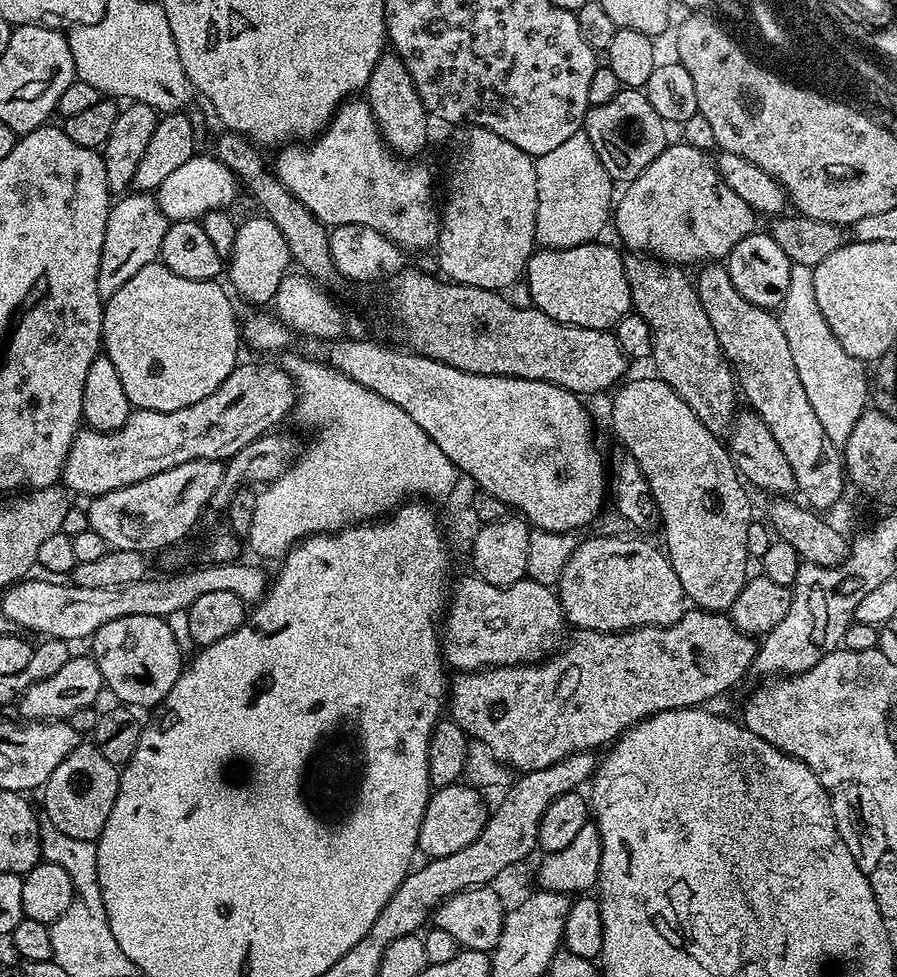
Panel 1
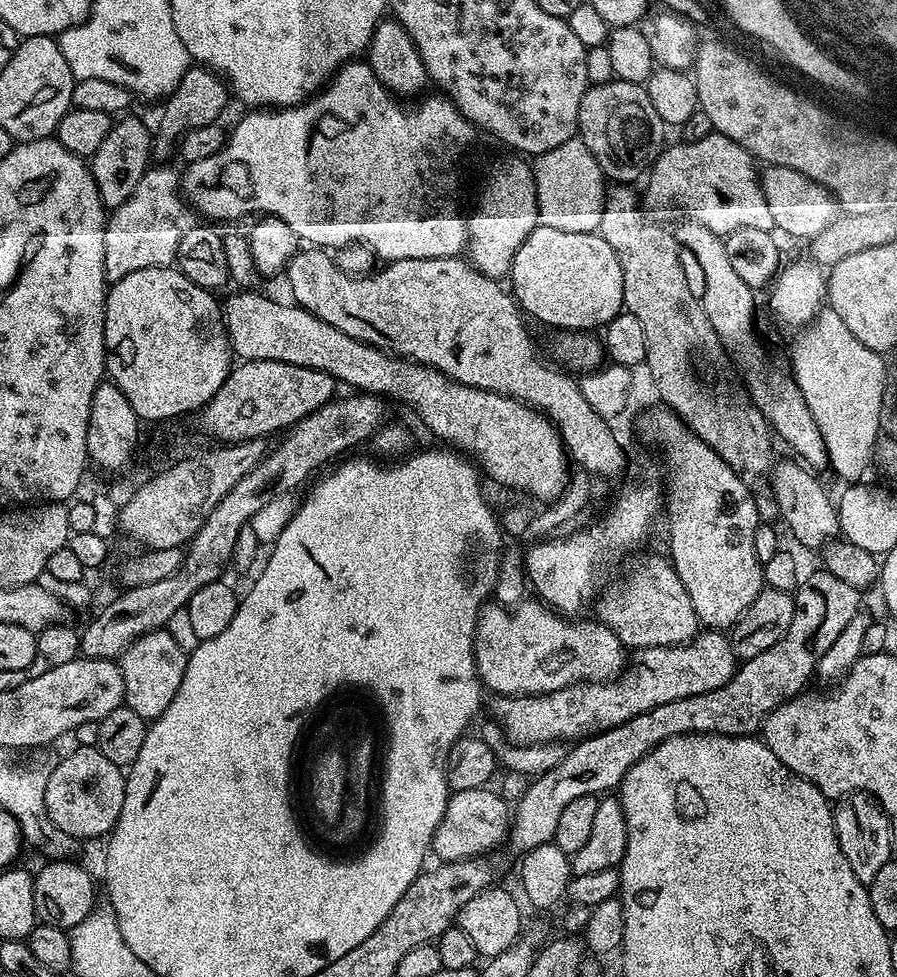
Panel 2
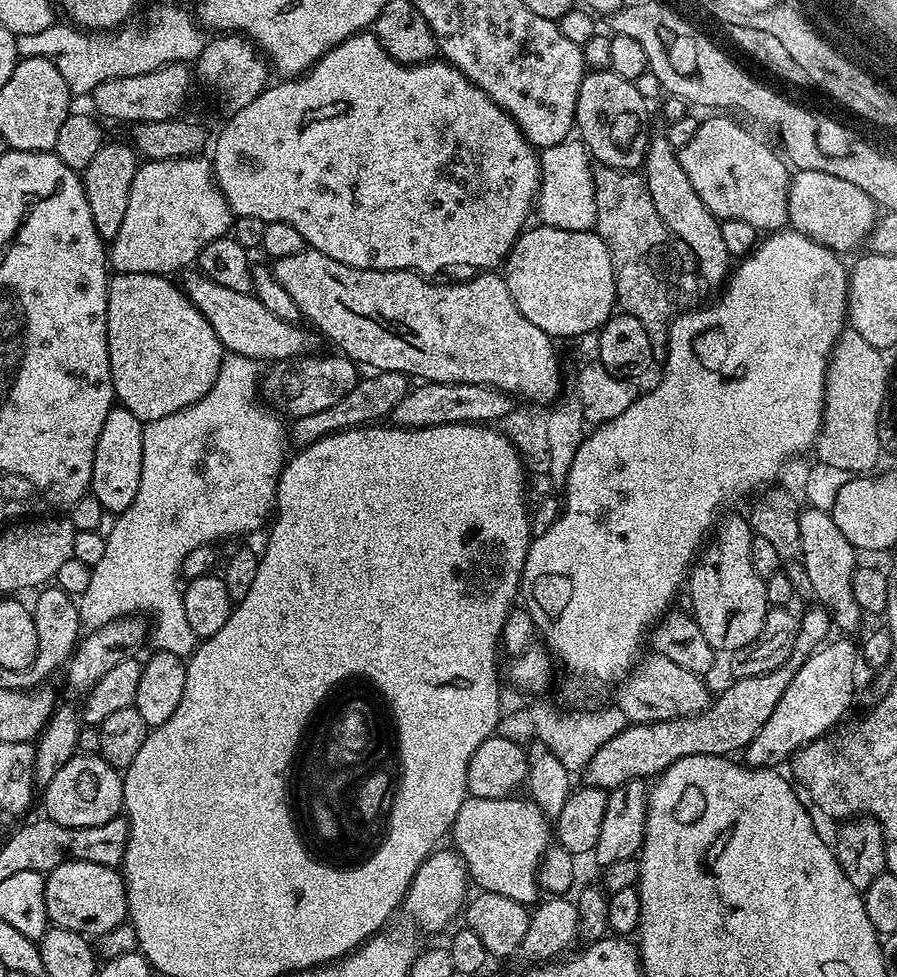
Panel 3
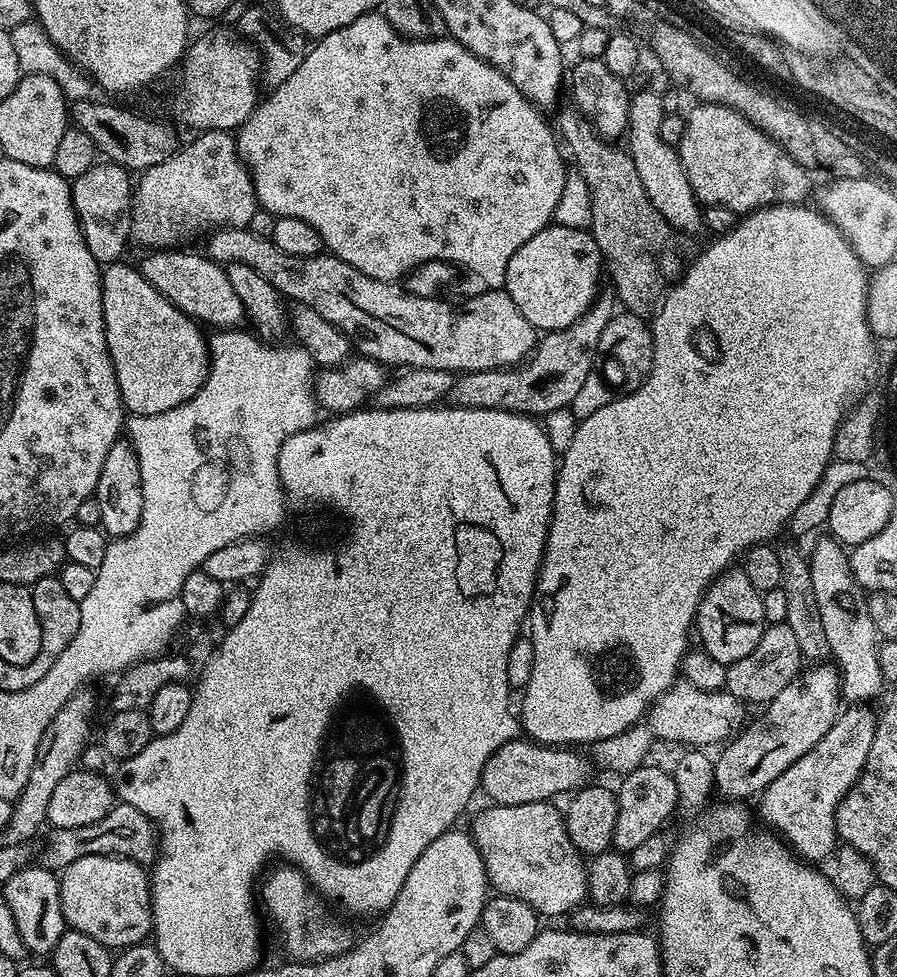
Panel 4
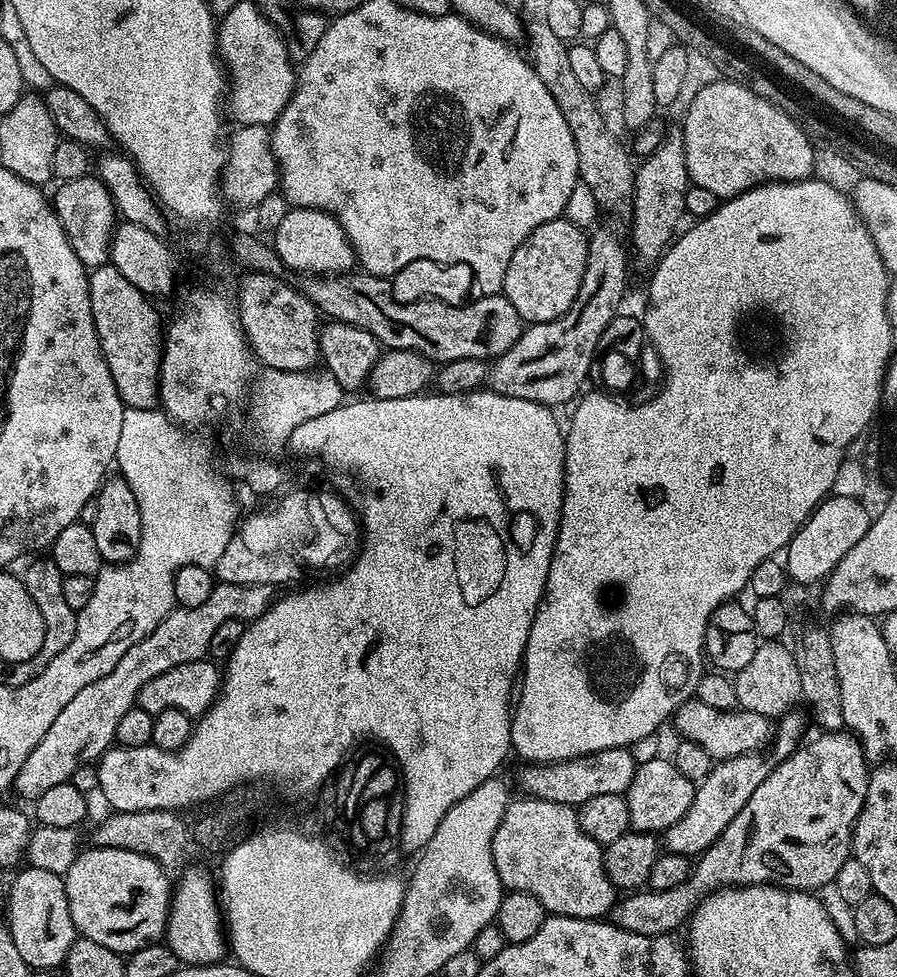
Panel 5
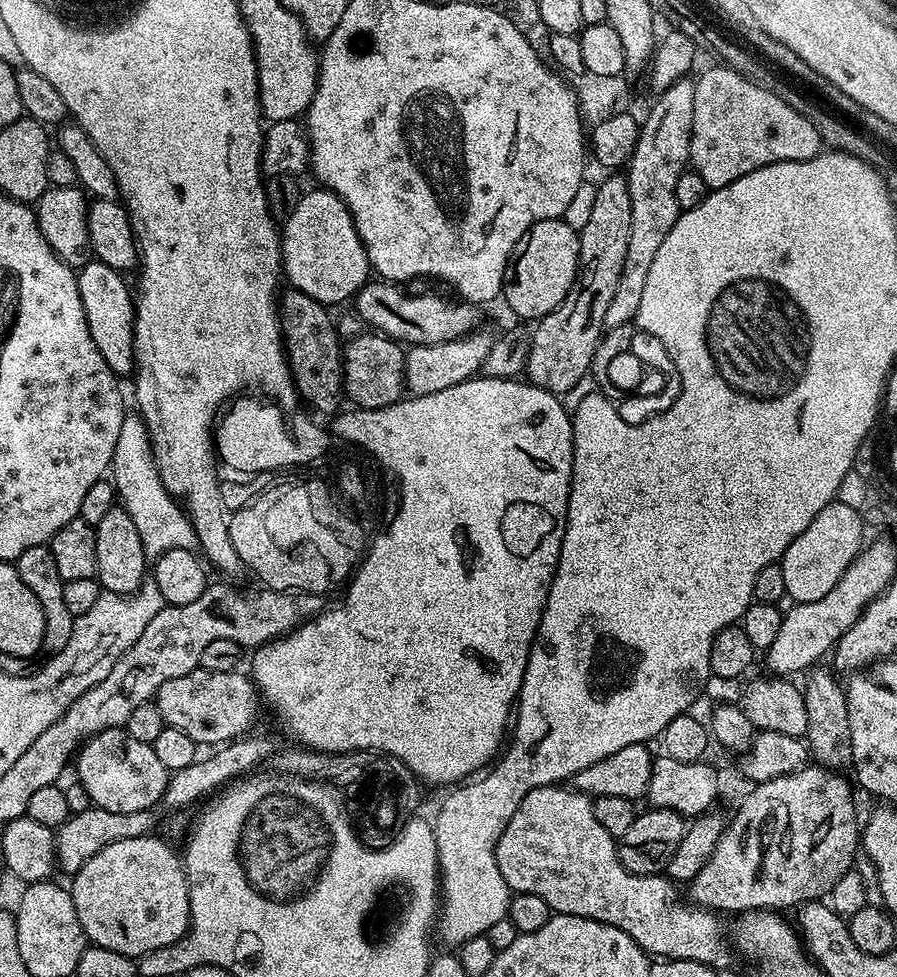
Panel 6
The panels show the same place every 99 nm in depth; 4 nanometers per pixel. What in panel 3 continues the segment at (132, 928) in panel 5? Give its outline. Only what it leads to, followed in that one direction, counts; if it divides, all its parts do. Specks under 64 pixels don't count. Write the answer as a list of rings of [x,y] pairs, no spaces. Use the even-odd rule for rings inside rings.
[[[62,862],[62,866],[45,875],[44,889],[46,912],[55,927],[99,938],[128,920],[128,891],[124,877],[110,866],[98,862]]]

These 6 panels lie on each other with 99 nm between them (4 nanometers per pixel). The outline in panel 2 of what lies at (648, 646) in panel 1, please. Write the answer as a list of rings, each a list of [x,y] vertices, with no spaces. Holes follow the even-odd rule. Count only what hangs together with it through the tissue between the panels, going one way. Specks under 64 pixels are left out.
[[[704,630],[686,644],[678,646],[654,646],[642,648],[631,657],[626,671],[611,682],[581,682],[562,690],[549,692],[547,696],[496,696],[492,712],[502,731],[513,744],[550,744],[553,742],[575,742],[597,732],[618,726],[662,702],[678,702],[678,698],[690,698],[694,694],[706,694],[718,690],[730,682],[736,673],[738,657],[732,653],[732,641],[723,631]]]

